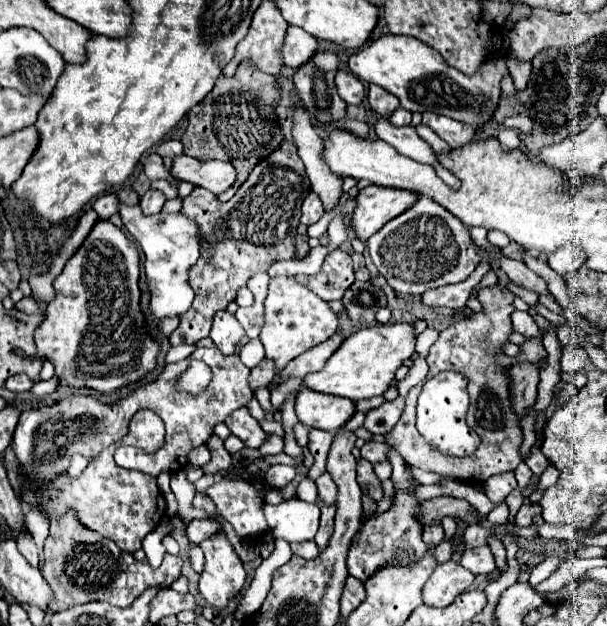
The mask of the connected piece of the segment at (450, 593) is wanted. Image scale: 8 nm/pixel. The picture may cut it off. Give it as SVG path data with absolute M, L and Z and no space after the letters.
M447 561L435 567L429 581L423 587L423 603L429 607L447 607L457 595L467 591L475 581L473 573L467 573L459 563Z

